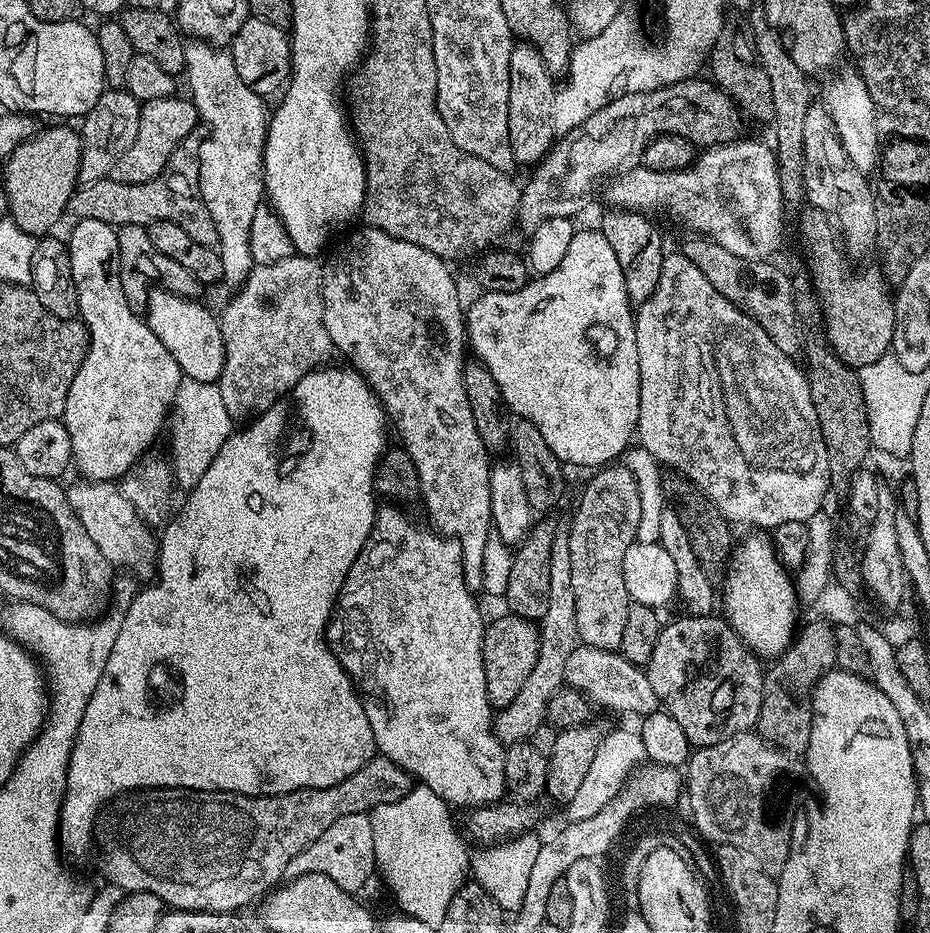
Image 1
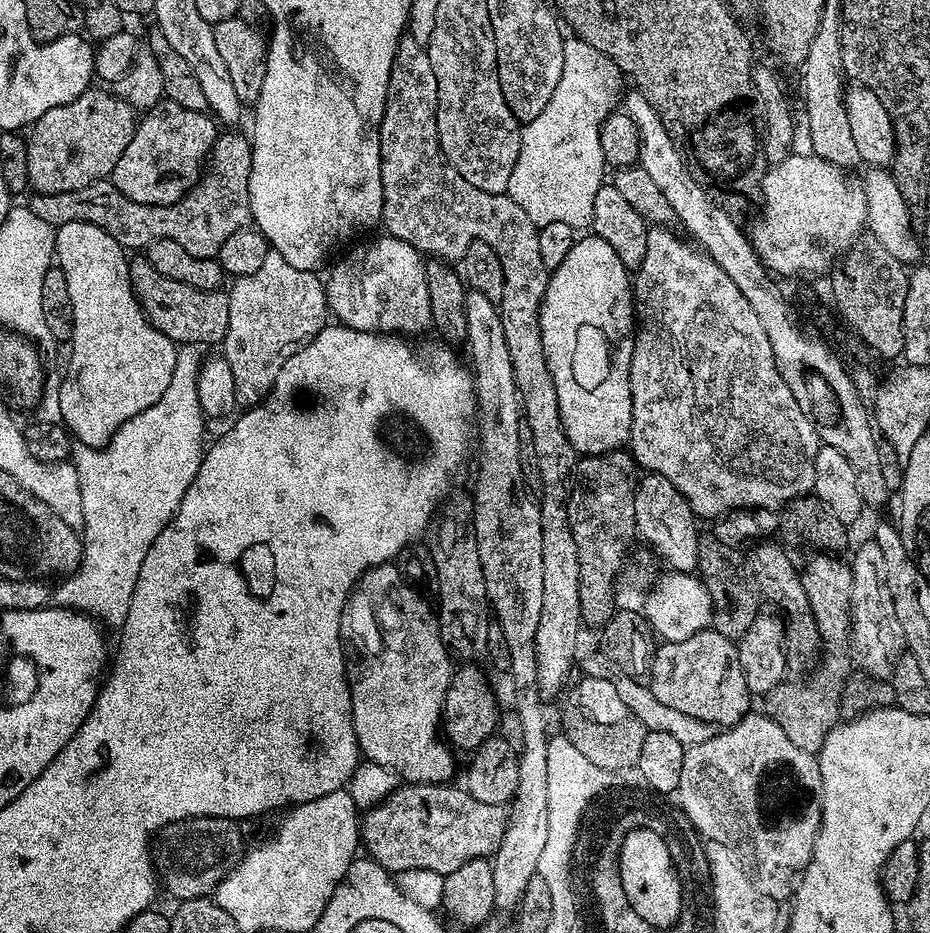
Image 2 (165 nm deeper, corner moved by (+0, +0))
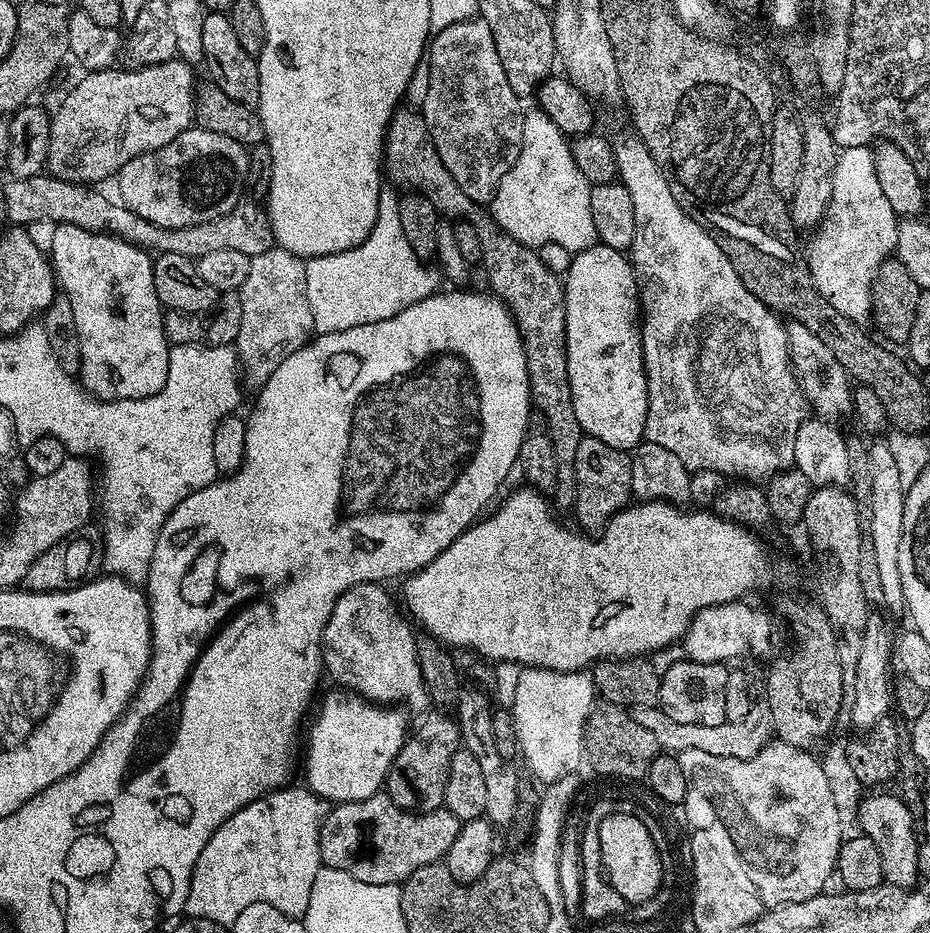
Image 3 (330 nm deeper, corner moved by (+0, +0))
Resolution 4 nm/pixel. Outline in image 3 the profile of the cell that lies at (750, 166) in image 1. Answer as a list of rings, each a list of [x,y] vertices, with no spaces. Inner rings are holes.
[[[854,146],[853,148],[843,149],[836,157],[836,189],[832,191],[832,201],[824,215],[824,221],[820,223],[820,227],[811,233],[812,241],[808,244],[808,252],[806,251],[806,259],[808,269],[812,275],[814,286],[818,290],[818,294],[822,294],[822,298],[826,298],[826,302],[830,302],[830,306],[834,306],[834,310],[838,310],[838,314],[846,314],[846,318],[850,318],[861,326],[869,323],[872,315],[872,283],[878,274],[878,270],[882,266],[882,262],[889,259],[896,251],[896,243],[898,242],[898,226],[900,220],[896,212],[890,210],[890,202],[882,191],[882,185],[878,183],[878,174],[874,172],[874,158],[872,157],[873,149],[868,146]]]

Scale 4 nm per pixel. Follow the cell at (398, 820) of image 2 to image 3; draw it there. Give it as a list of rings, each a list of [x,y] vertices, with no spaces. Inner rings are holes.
[[[387,794],[363,802],[337,804],[329,811],[320,831],[320,858],[325,868],[346,870],[358,882],[400,884],[414,870],[445,859],[462,822],[441,806],[435,812],[400,808]]]

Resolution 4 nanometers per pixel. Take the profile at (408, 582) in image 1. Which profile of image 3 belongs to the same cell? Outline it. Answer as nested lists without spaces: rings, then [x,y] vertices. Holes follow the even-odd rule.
[[[356,584],[340,595],[330,614],[330,620],[326,622],[324,666],[327,675],[332,675],[340,683],[337,685],[349,693],[363,696],[381,706],[403,706],[405,709],[413,708],[414,711],[423,713],[429,707],[430,699],[416,653],[418,636],[417,633],[412,633],[407,619],[404,621],[396,617],[392,600],[384,588],[387,587],[380,584]]]

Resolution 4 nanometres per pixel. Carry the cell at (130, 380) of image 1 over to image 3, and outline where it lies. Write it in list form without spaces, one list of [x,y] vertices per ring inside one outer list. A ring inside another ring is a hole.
[[[58,224],[54,230],[50,259],[59,291],[70,298],[70,307],[74,309],[78,342],[82,342],[78,379],[84,391],[99,400],[137,400],[158,394],[158,390],[166,386],[170,341],[164,334],[165,309],[154,290],[153,257],[145,249],[107,232],[91,232],[73,224]]]

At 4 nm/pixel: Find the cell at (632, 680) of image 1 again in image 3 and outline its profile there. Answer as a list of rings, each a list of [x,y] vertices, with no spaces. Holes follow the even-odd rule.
[[[757,699],[749,706],[749,713],[741,721],[725,720],[722,726],[690,726],[690,722],[674,722],[658,706],[637,708],[634,712],[638,726],[654,734],[657,745],[665,753],[679,754],[686,750],[702,750],[706,754],[718,754],[718,758],[754,758],[773,739],[772,719],[767,699]]]

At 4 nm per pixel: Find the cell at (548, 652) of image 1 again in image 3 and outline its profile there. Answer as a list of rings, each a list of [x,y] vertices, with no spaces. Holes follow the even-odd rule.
[[[404,106],[392,116],[392,121],[388,124],[388,135],[384,138],[383,167],[386,169],[387,179],[389,176],[393,180],[393,185],[401,184],[401,189],[420,192],[430,198],[441,217],[451,218],[456,222],[468,221],[477,228],[483,248],[482,267],[484,266],[484,272],[488,275],[487,287],[507,304],[509,314],[516,319],[516,325],[520,328],[520,337],[528,359],[532,403],[535,411],[541,412],[546,418],[550,442],[554,442],[554,454],[558,462],[555,507],[571,509],[576,502],[574,462],[582,433],[578,418],[574,414],[574,398],[568,377],[564,280],[548,269],[537,249],[528,248],[510,238],[510,234],[503,232],[481,205],[474,203],[460,189],[450,170],[446,170],[442,158],[438,158],[434,142],[430,138],[430,130],[419,111]]]

